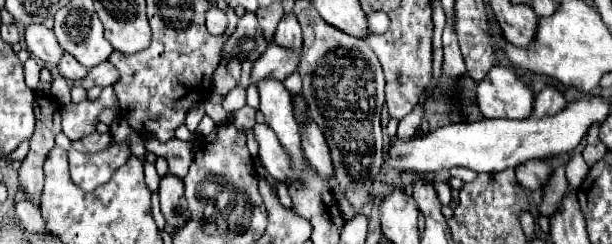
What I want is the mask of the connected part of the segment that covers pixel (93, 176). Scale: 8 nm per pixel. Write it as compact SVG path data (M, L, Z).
M113 142L107 152L89 156L69 150L69 170L71 180L85 192L93 192L97 186L111 180L117 168L121 168L129 158L129 146L123 142Z

